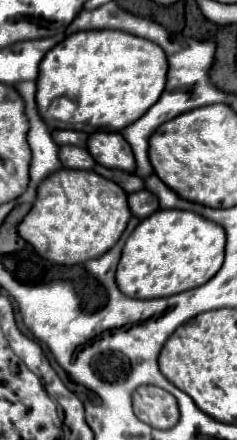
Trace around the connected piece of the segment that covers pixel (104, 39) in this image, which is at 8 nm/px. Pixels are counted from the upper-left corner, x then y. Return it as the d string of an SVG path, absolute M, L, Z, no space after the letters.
M79 31L43 57L37 77L37 109L51 129L121 131L157 103L165 89L167 57L157 43L125 31Z

